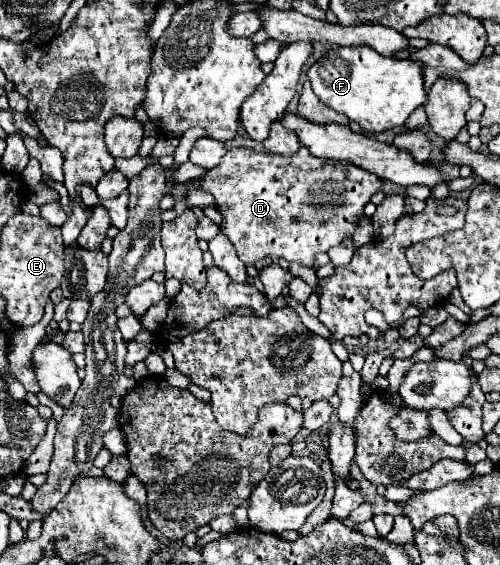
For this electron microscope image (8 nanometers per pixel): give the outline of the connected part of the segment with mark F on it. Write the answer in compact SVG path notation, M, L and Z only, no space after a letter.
M367 46L331 48L309 68L307 74L313 92L323 104L345 114L369 134L403 126L411 112L427 102L421 62L385 58Z

